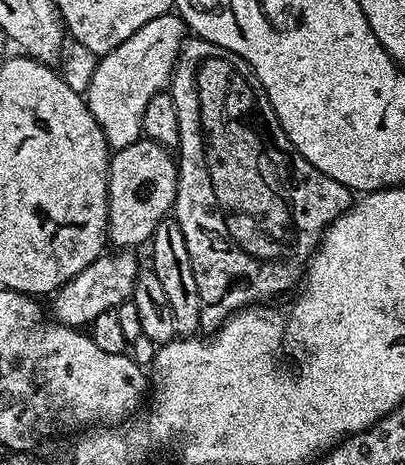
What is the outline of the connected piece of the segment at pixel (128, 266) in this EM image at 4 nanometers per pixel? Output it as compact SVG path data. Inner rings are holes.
M113 251L96 257L83 271L79 271L70 281L58 287L52 294L52 320L61 325L74 327L88 327L92 325L95 315L103 315L103 311L115 311L125 301L133 296L133 288L137 282L139 266L137 266L136 252Z

